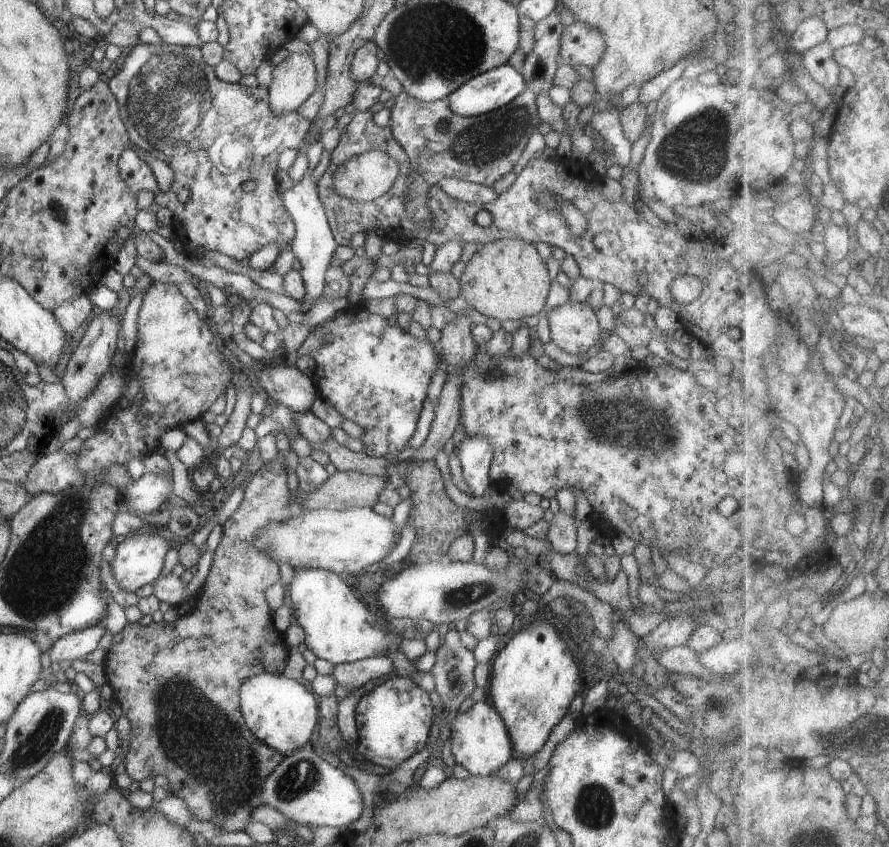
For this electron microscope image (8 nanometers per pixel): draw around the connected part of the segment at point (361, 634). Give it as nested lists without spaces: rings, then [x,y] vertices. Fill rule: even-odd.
[[[298,568],[286,594],[290,596],[294,622],[306,634],[304,644],[317,658],[338,665],[364,658],[388,656],[394,669],[405,671],[408,661],[400,650],[400,642],[403,639],[392,633],[394,630],[388,626],[383,614],[372,614],[369,608],[360,602],[361,597],[347,578],[322,568]]]

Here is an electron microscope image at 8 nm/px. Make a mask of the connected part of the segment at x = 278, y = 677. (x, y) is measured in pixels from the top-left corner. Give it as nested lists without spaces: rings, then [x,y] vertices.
[[[260,672],[246,678],[240,690],[240,712],[246,727],[262,744],[290,756],[307,743],[314,742],[320,722],[320,700],[302,684],[284,674]]]

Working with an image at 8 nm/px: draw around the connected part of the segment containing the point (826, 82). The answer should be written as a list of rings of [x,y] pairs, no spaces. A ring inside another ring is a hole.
[[[820,46],[810,48],[804,55],[804,66],[808,69],[811,77],[820,83],[828,91],[832,91],[834,87],[842,87],[842,70],[840,62],[836,60],[836,48],[834,48],[834,56],[830,62],[820,62]]]

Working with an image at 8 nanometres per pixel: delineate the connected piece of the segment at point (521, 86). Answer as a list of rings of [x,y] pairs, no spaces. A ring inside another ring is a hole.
[[[507,63],[470,78],[468,82],[463,83],[454,92],[450,92],[446,96],[446,100],[448,100],[450,111],[456,115],[464,117],[481,116],[506,106],[508,102],[513,102],[514,98],[517,98],[518,94],[522,94],[524,90],[527,90],[524,78]]]

